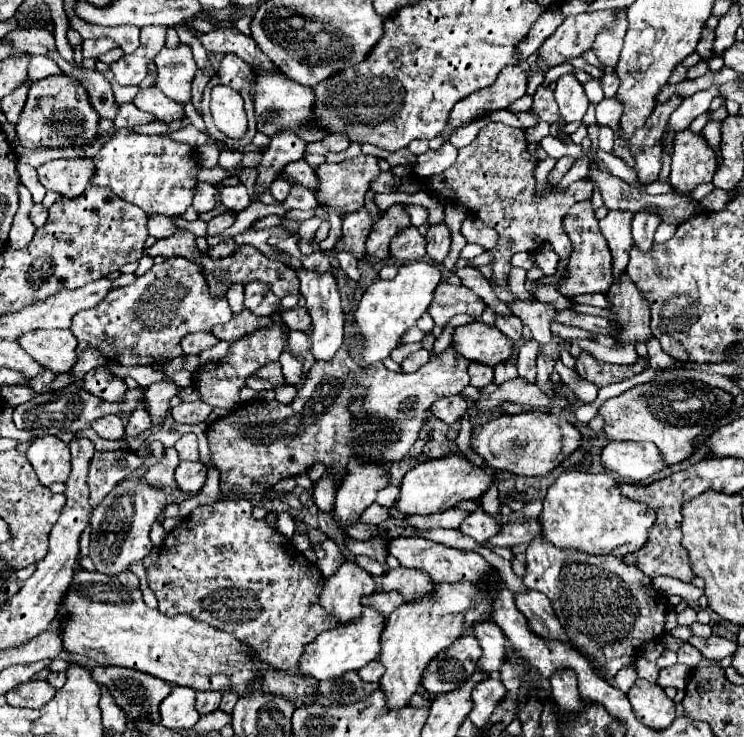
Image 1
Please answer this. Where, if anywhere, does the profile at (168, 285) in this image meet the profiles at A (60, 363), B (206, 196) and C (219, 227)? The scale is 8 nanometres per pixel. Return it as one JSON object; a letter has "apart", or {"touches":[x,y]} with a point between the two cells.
{"A":{"touches":[76,341]},"B":"apart","C":"apart"}

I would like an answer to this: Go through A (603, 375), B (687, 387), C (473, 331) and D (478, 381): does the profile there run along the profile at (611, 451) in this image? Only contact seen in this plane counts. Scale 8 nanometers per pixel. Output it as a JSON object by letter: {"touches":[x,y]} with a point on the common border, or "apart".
{"A":"apart","B":{"touches":[643,440]},"C":"apart","D":"apart"}

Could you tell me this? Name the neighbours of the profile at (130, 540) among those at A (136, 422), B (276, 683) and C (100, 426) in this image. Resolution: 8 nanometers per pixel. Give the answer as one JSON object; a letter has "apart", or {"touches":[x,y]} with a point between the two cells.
{"A":"apart","B":{"touches":[106,574]},"C":"apart"}

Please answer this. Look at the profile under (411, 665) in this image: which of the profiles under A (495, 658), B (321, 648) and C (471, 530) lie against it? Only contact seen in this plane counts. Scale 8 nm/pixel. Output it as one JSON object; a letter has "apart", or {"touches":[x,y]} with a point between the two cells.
{"A":{"touches":[480,620]},"B":{"touches":[379,639]},"C":"apart"}

